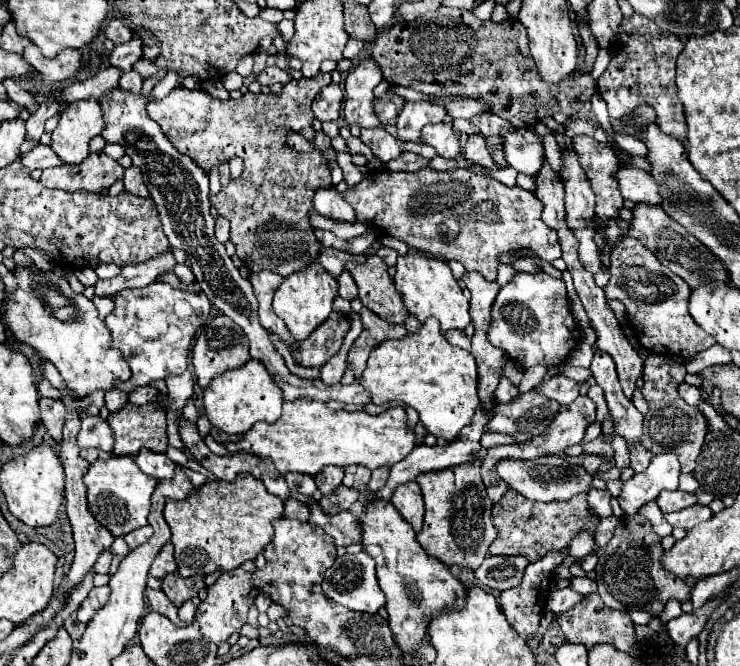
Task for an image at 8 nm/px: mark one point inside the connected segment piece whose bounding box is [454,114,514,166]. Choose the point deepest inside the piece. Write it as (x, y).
(490, 125)

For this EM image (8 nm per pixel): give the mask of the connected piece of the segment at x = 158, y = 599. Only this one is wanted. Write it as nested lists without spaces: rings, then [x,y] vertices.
[[[146,588],[146,596],[148,596],[148,602],[152,606],[152,610],[164,614],[166,618],[170,618],[172,622],[180,624],[180,618],[178,618],[178,610],[176,606],[166,598],[166,594],[162,590],[152,590],[152,588]]]

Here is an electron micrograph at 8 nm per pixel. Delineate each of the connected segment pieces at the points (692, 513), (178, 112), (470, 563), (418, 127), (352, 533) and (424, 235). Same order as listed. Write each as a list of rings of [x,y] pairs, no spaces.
[[[694,504],[694,506],[688,506],[680,512],[674,512],[674,514],[666,514],[666,520],[676,528],[684,528],[684,530],[690,530],[694,528],[696,524],[704,522],[712,518],[712,510],[708,506],[700,506],[700,504]]]
[[[318,72],[314,78],[300,78],[290,80],[282,86],[276,94],[244,94],[238,100],[216,100],[204,90],[188,90],[184,86],[176,86],[166,98],[152,98],[148,102],[148,116],[160,124],[162,132],[168,136],[172,146],[180,154],[190,156],[200,168],[210,172],[210,166],[220,166],[224,160],[238,156],[244,160],[244,172],[242,178],[236,180],[236,186],[222,188],[218,196],[212,196],[210,202],[218,210],[220,216],[230,220],[230,242],[236,246],[238,258],[246,264],[250,272],[256,270],[272,270],[282,276],[288,276],[296,270],[302,270],[304,266],[310,266],[316,262],[318,254],[318,240],[314,234],[314,228],[308,220],[308,210],[312,208],[312,194],[320,186],[330,186],[330,170],[326,166],[326,158],[322,152],[296,152],[286,146],[286,134],[298,132],[304,138],[312,140],[312,100],[320,92],[322,86],[330,82],[330,74]]]
[[[474,460],[444,470],[430,470],[416,478],[426,502],[424,528],[418,532],[418,542],[428,556],[438,558],[446,566],[458,564],[476,570],[496,538],[496,528],[490,520],[492,502],[486,496],[480,466],[482,460]]]
[[[406,102],[396,122],[398,138],[400,142],[422,144],[422,128],[426,124],[436,124],[442,120],[444,120],[442,106],[432,106],[428,102]]]
[[[314,502],[310,506],[312,514],[310,514],[310,522],[320,526],[328,536],[334,538],[334,544],[336,546],[350,546],[350,544],[356,544],[360,542],[360,530],[358,530],[358,516],[352,514],[350,510],[346,512],[338,512],[334,516],[330,514],[324,514],[318,504]]]
[[[426,166],[414,174],[372,172],[362,182],[348,186],[346,200],[356,212],[356,222],[382,228],[420,252],[458,260],[468,272],[478,272],[488,282],[496,280],[500,254],[504,252],[526,248],[546,262],[562,254],[558,234],[542,222],[542,202],[532,192],[504,186],[490,176],[466,168],[438,172]]]

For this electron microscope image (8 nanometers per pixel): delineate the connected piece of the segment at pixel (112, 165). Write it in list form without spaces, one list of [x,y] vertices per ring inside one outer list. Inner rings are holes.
[[[92,152],[76,166],[64,164],[58,168],[46,168],[40,182],[46,188],[62,188],[68,192],[100,192],[102,188],[110,188],[116,180],[120,180],[122,174],[124,168],[116,160],[108,158],[104,152]]]

